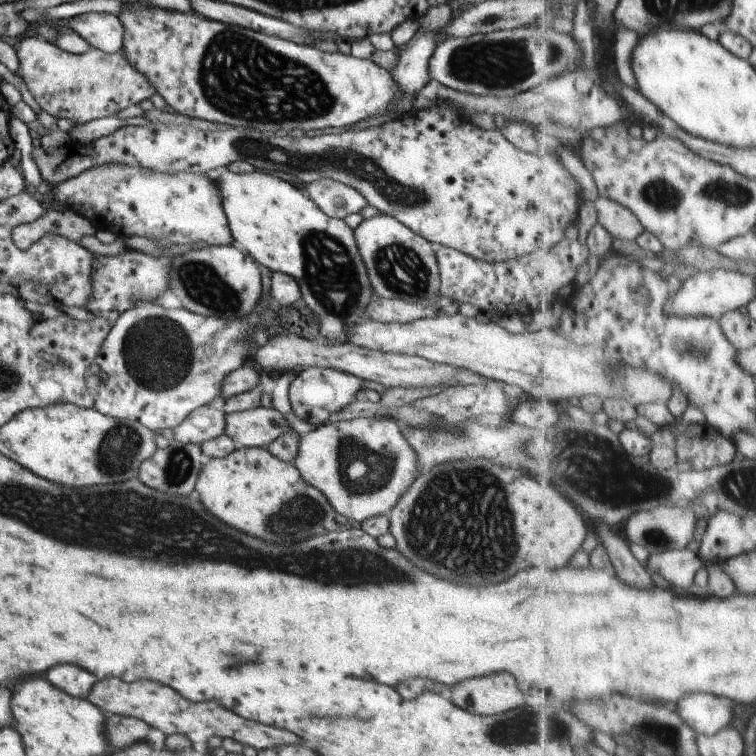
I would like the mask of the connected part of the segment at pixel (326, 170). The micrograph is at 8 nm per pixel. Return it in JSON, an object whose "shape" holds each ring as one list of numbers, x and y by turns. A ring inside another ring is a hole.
{"shape":[[441,108,414,109,364,130,299,138,285,133,258,135,237,129,203,131,190,125,138,120,89,143,70,141,51,152,45,152,40,146,33,147,30,154,40,178,50,186,86,170,112,164,149,169,156,173,201,175,219,166,245,161,259,170,291,174,305,185,322,178,333,179,350,186,379,213,396,218,411,232,434,245,454,248,487,262,506,261,537,249,553,248,566,237,567,226,575,224,581,204,579,184,557,154,551,154,551,151,525,152,511,144,497,129,479,129,469,120]]}

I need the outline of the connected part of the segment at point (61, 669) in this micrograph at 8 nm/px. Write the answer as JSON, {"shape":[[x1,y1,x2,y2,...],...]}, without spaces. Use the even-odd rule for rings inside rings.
{"shape":[[51,666,45,678,59,690,75,698,85,698,95,678,77,666]]}

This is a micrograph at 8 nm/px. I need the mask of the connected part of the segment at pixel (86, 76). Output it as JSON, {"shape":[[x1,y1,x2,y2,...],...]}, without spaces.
{"shape":[[25,34,13,42,19,80,40,110,55,118,70,118,75,124,113,116,154,94,153,87,128,63,121,51,104,53,90,48,78,55,61,50,38,35]]}

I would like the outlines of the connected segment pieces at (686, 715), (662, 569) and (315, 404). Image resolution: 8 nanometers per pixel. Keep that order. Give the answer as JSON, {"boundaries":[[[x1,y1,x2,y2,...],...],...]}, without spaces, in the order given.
{"boundaries":[[[689,692,677,700,677,714,696,733,716,735,733,724,733,702,703,692]],[[677,550,677,552,665,552,659,556,650,556,649,566,653,570,659,570,659,574,673,586,683,588,691,586,695,580,697,570,703,566,703,558,699,553,689,550]],[[319,366,304,368,293,376,289,386,290,410,299,418,319,426,330,414,356,400,356,395,364,382,367,381,337,369,319,368]]]}

